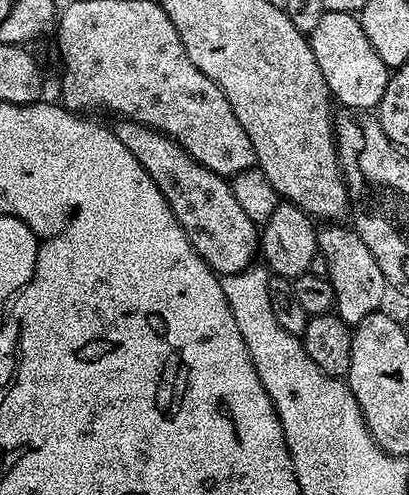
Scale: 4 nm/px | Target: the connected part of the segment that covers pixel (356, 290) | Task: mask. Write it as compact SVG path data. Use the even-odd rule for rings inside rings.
M339 224L320 225L317 230L317 253L325 256L325 264L329 264L329 272L326 277L333 284L333 292L335 293L334 313L339 315L344 324L353 328L361 320L365 320L365 316L376 313L382 307L379 305L382 304L383 297L389 294L387 281L381 272L381 267L377 265L373 252L369 252L369 244L365 244L365 240L361 240L361 236L355 229L342 230Z

